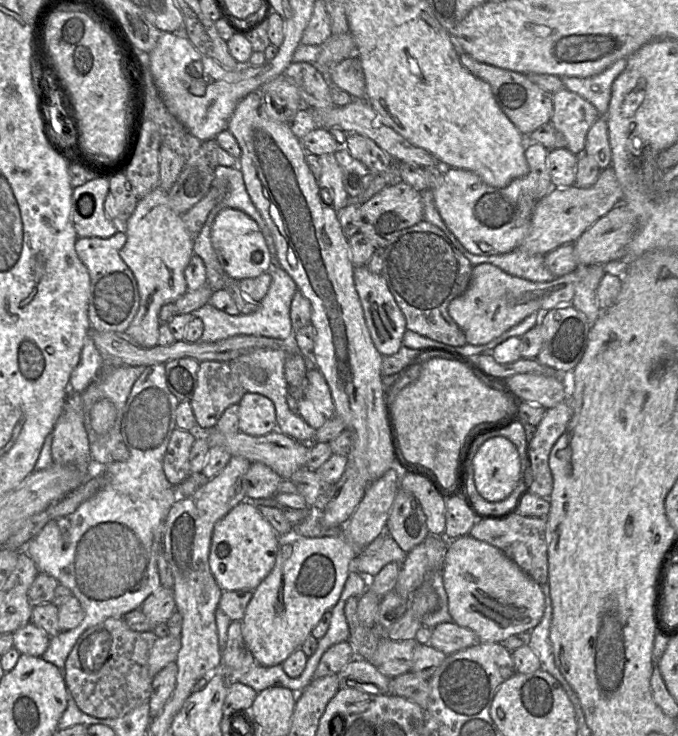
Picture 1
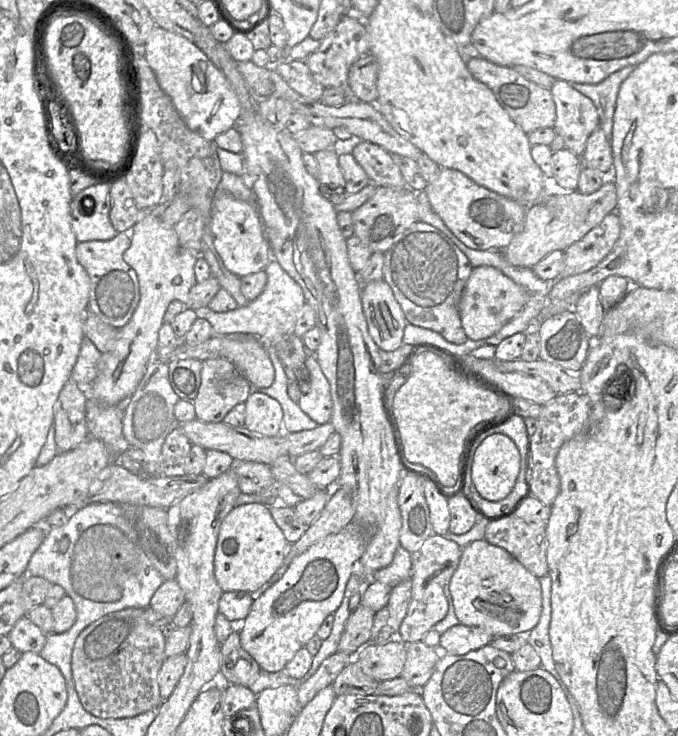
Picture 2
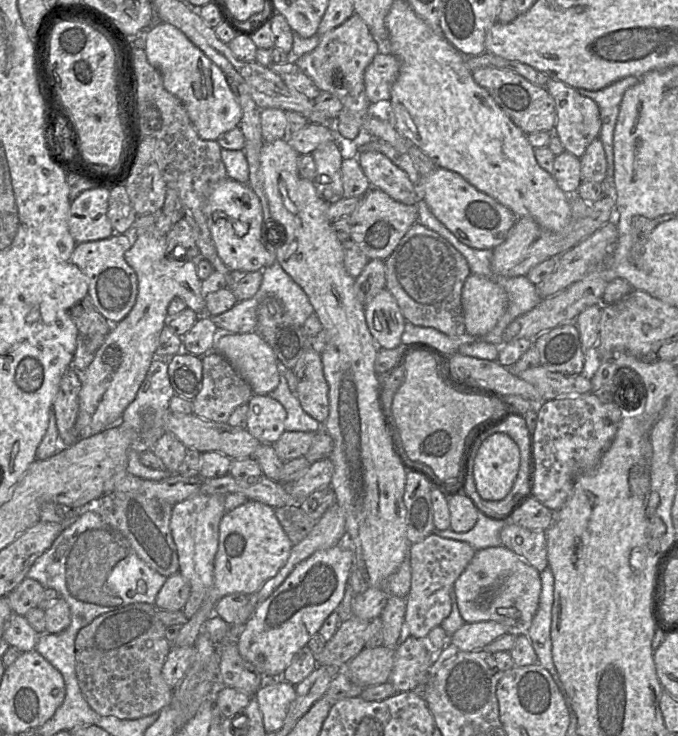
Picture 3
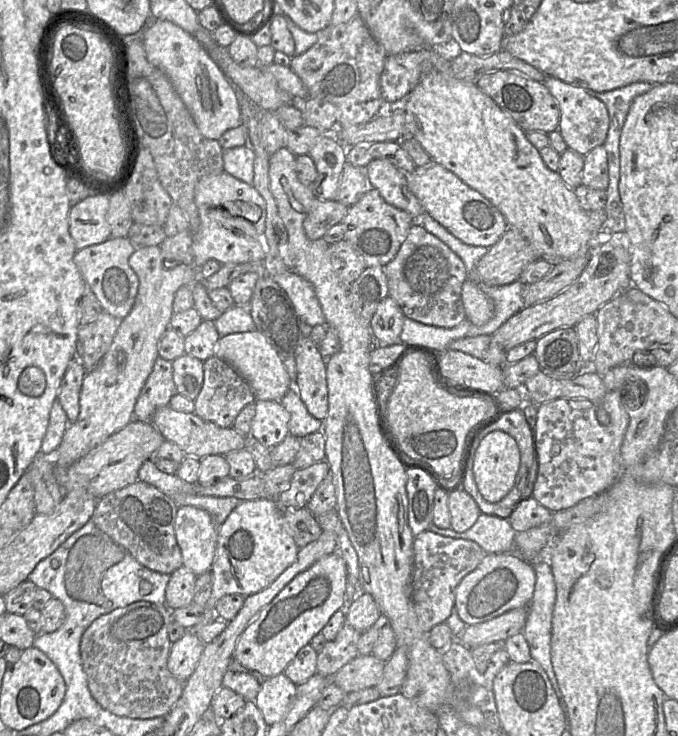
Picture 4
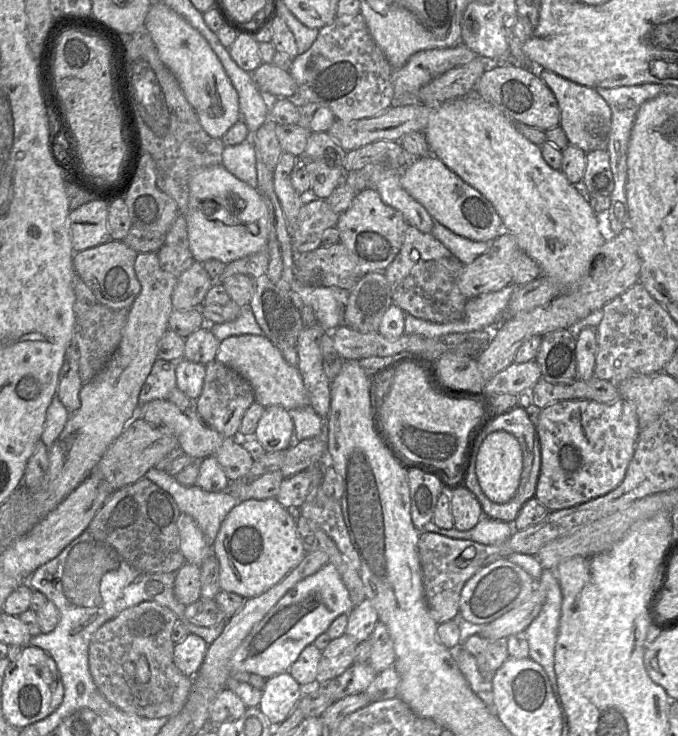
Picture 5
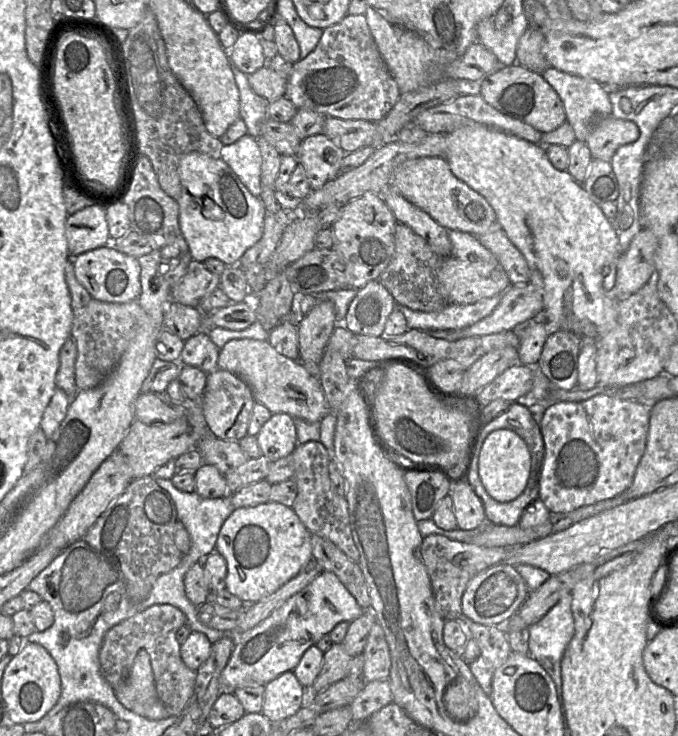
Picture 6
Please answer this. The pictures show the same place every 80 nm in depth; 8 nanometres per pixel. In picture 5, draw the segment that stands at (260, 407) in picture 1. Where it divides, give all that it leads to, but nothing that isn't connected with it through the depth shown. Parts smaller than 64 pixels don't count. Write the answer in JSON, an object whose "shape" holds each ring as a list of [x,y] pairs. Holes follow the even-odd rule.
{"shape":[[[280,406],[265,407],[255,437],[267,453],[287,450],[294,443],[295,427],[290,412]]]}

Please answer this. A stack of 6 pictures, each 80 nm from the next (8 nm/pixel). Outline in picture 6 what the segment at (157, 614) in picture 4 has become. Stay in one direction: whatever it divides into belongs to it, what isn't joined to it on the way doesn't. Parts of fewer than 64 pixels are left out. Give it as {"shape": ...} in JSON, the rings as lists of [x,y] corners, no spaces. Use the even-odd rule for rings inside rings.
{"shape":[[[170,604],[150,606],[144,611],[114,625],[106,632],[99,650],[99,663],[102,675],[112,688],[113,686],[121,685],[127,678],[138,651],[145,649],[150,656],[150,663],[159,699],[166,706],[171,716],[180,716],[193,696],[197,676],[196,671],[187,667],[181,658],[180,643],[176,639],[176,632],[183,625],[186,625],[185,614]]]}

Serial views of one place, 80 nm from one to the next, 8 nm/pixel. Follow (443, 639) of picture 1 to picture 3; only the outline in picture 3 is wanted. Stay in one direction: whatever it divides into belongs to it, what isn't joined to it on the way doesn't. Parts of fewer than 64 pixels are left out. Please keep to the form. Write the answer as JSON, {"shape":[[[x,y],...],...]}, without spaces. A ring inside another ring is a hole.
{"shape":[[[495,621],[465,623],[450,638],[449,643],[461,651],[482,650],[497,638],[509,633],[509,628]]]}

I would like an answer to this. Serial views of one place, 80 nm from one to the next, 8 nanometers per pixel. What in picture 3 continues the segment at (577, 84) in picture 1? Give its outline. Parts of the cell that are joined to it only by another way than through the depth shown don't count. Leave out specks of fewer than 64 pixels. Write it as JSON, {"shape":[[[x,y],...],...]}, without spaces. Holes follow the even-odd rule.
{"shape":[[[628,76],[600,90],[577,89],[582,95],[593,99],[600,110],[602,124],[599,137],[604,145],[607,158],[607,175],[603,182],[604,195],[608,194],[614,198],[615,204],[616,189],[613,184],[614,131],[624,93],[631,86],[637,84],[639,79],[638,76]]]}

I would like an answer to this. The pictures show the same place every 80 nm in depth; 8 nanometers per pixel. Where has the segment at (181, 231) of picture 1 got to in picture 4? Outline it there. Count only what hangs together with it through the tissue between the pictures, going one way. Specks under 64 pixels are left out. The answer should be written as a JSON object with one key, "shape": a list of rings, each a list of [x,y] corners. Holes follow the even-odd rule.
{"shape":[[[160,246],[136,248],[128,262],[139,280],[134,305],[120,321],[108,351],[97,366],[85,374],[79,397],[79,416],[75,422],[68,424],[59,447],[51,457],[54,468],[68,469],[133,420],[134,406],[155,360],[159,357],[158,344],[169,328],[174,314],[174,296],[180,287],[187,286],[191,290],[193,308],[203,320],[215,322],[222,315],[209,299],[205,281],[200,278],[198,268],[183,264],[166,268]]]}

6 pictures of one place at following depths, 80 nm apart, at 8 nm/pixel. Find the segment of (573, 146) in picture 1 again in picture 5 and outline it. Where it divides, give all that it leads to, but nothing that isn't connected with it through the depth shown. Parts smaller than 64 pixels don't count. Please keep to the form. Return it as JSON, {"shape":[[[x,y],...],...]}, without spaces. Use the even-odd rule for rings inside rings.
{"shape":[[[538,70],[538,72],[557,98],[561,110],[560,126],[566,133],[569,145],[577,146],[585,152],[607,148],[612,112],[597,89],[581,85],[549,70]]]}

